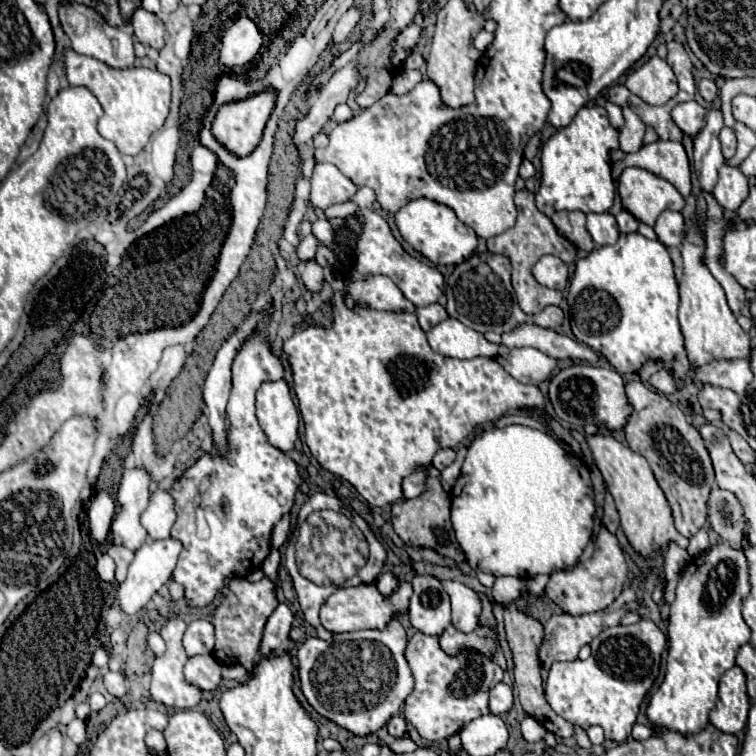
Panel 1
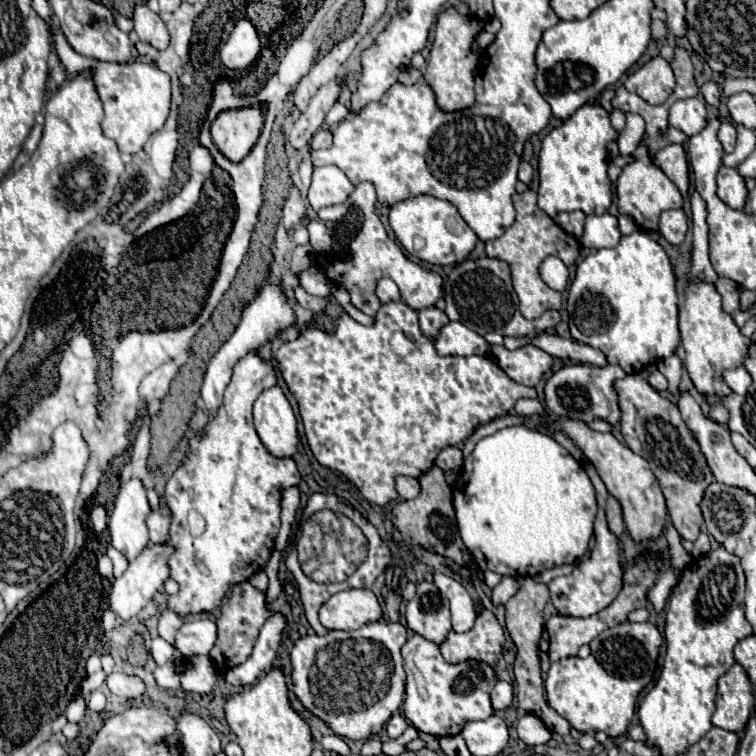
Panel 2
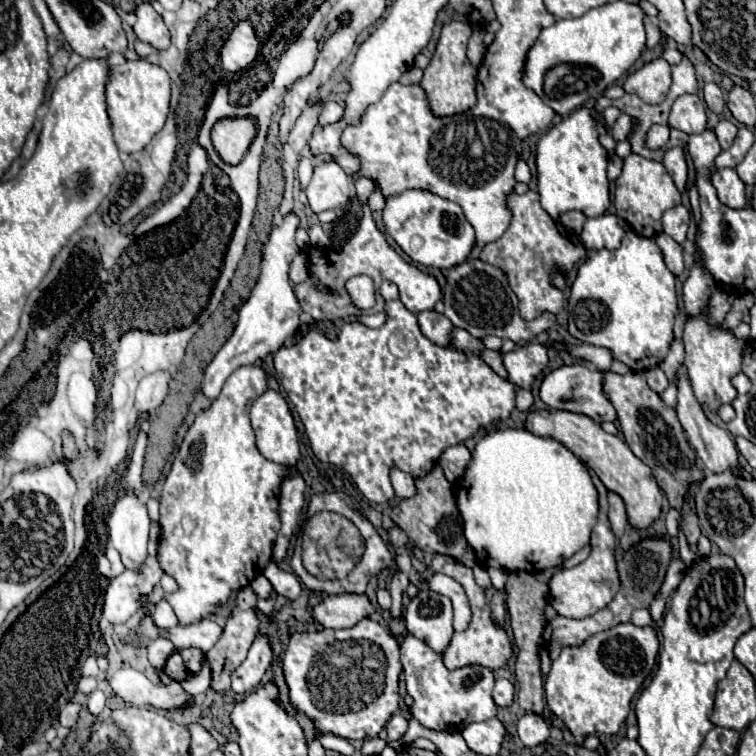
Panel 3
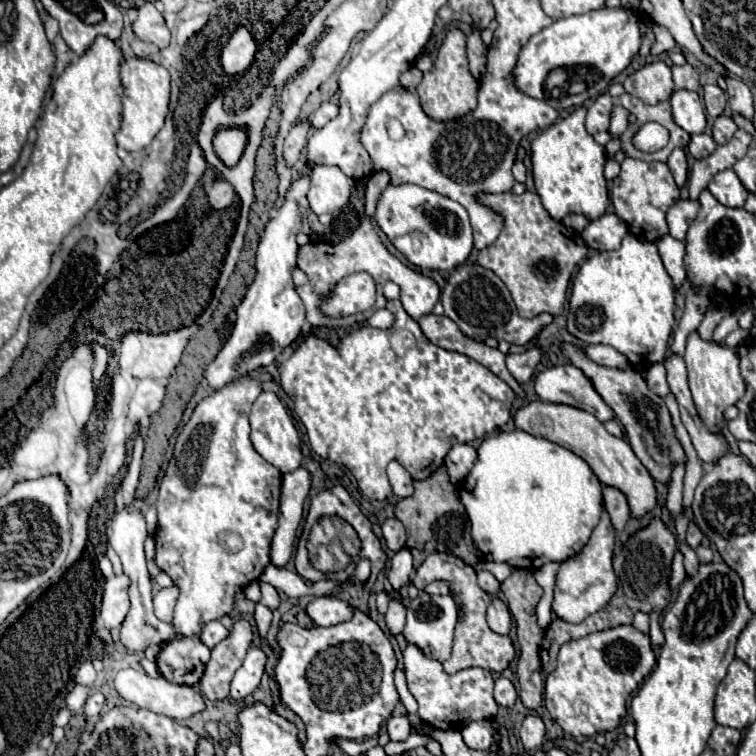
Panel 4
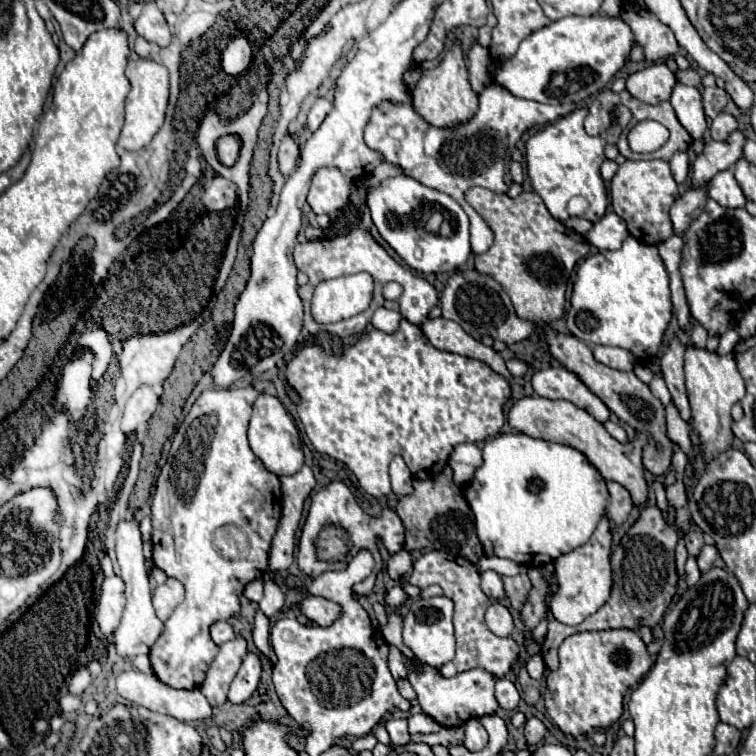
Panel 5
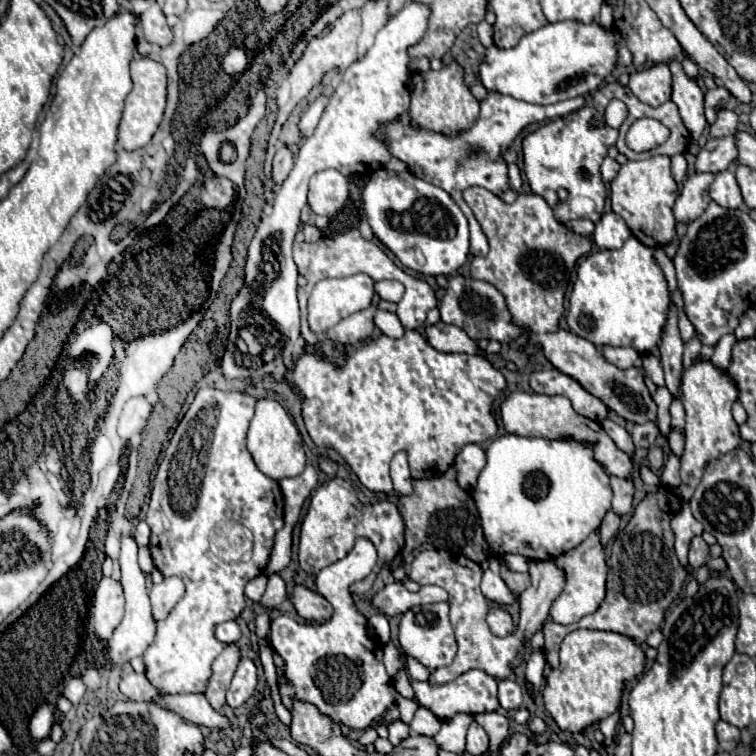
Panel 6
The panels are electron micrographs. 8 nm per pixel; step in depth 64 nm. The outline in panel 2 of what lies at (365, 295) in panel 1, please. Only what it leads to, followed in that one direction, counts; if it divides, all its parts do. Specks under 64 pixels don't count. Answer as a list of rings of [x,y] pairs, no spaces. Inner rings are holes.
[[[382,278],[382,280],[378,282],[376,296],[380,298],[382,304],[386,304],[386,302],[392,302],[392,300],[400,300],[400,290],[398,290],[398,286],[396,286],[392,280]]]

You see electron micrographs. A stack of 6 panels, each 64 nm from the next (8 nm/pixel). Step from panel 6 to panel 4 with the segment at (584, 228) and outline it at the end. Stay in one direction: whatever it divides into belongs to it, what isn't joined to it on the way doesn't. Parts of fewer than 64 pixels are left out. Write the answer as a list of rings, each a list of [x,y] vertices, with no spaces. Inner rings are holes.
[[[568,214],[564,220],[562,220],[564,226],[568,228],[574,228],[576,232],[582,232],[586,226],[588,226],[588,220],[582,216],[582,214]]]

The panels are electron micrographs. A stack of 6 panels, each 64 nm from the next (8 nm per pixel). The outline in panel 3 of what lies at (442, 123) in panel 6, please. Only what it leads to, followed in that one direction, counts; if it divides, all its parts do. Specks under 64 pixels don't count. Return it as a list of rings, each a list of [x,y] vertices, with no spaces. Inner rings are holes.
[[[450,22],[442,28],[436,52],[430,60],[430,66],[424,70],[424,80],[420,86],[424,88],[426,100],[430,104],[430,112],[434,116],[454,116],[470,110],[476,104],[476,68],[466,58],[466,44],[472,34],[472,26],[464,22]]]

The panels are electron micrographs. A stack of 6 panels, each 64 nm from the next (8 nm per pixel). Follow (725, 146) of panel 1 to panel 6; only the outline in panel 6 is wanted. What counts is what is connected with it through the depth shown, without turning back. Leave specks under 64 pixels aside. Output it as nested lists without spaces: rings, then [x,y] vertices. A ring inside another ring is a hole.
[[[720,110],[716,124],[710,126],[710,136],[712,138],[722,138],[722,136],[734,136],[738,126],[738,114],[732,110]]]

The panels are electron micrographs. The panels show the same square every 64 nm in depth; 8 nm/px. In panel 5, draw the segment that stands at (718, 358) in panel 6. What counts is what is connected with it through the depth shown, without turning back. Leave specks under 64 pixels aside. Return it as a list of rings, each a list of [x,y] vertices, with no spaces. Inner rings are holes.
[[[730,328],[726,334],[722,334],[722,336],[720,336],[720,344],[718,344],[716,354],[718,354],[718,356],[732,354],[732,352],[734,352],[734,346],[738,344],[738,340],[740,340],[740,336]]]

